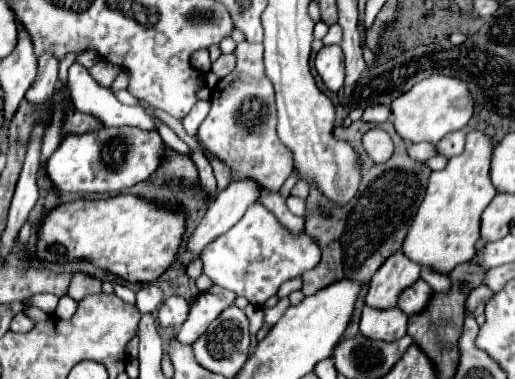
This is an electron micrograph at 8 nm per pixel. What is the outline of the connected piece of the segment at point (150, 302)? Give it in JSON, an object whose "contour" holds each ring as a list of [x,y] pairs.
{"contour":[[[142,285],[136,297],[136,305],[140,309],[140,313],[152,313],[156,311],[164,301],[164,291],[156,285]]]}

